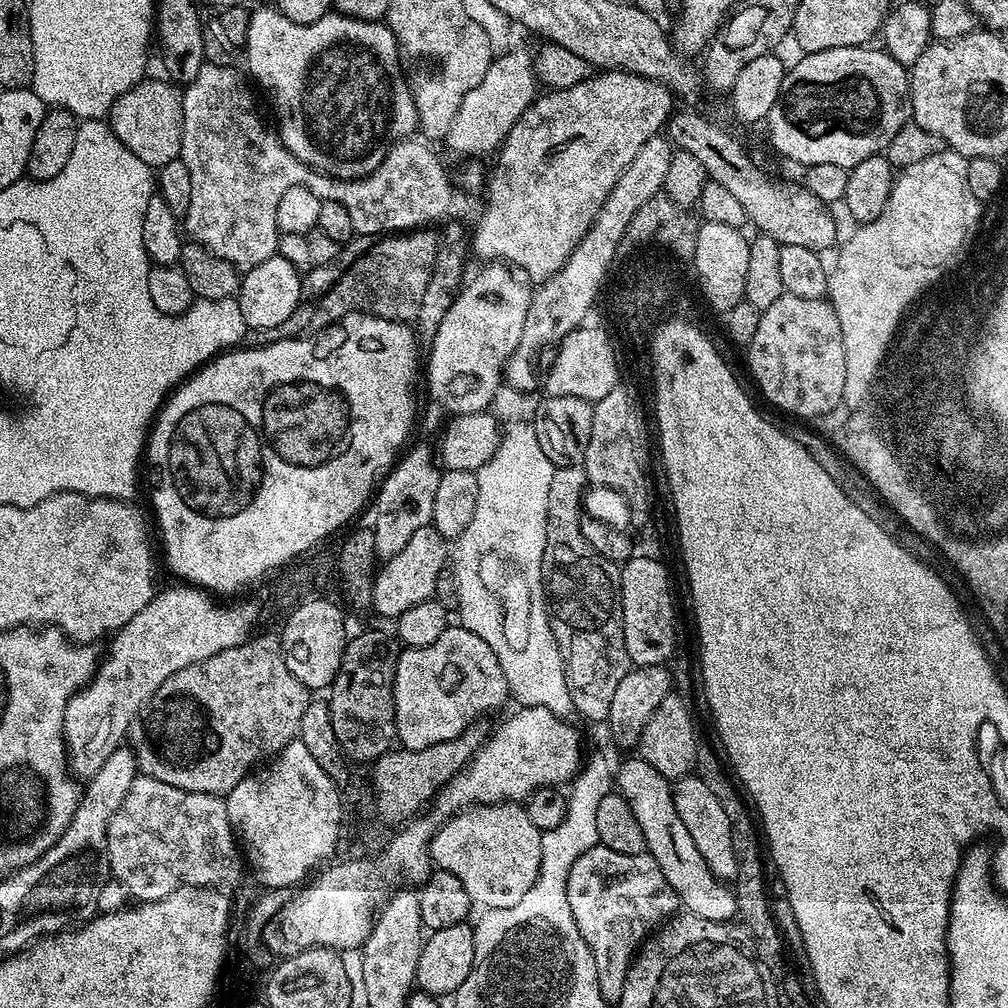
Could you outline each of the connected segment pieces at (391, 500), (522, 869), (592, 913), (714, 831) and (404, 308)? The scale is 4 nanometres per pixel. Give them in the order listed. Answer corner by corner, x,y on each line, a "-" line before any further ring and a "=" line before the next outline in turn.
424,444
418,445
417,448
410,448
397,459
391,471
383,477
374,496
376,529
371,529
370,534
374,538
376,555
381,561
386,561
394,554
398,554
398,550
402,550
402,546
410,542
410,537
416,531
429,527
432,523
434,497
438,491
442,468
433,449
431,452
=
523,803
473,804
443,821
433,831
430,851
433,865
439,871
454,874
454,878
466,886
466,894
470,894
473,905
484,904
485,909
505,908
514,906
514,902
522,902
526,890
530,890
538,878
542,862
542,833
534,822
530,822
530,814
=
597,843
595,848
586,850
586,854
576,859
566,880
566,892
570,898
570,912
578,922
578,930
582,938
586,938
586,946
590,946
590,954
594,954
594,966
598,970
598,988
602,998
609,1006
614,1006
622,998
628,970
632,967
638,949
665,921
677,915
681,907
680,900
674,894
670,882
662,878
658,862
654,862
654,858
647,852
618,854
618,850
610,850
602,843
=
695,774
682,776
673,783
672,797
674,810
678,810
678,818
682,818
694,846
698,846
698,854
702,854
706,866
710,866
710,874
717,876
721,882
735,881
738,858
734,854
732,823
726,810
722,810
722,802
718,802
718,798
710,791
710,786
706,786
706,782
702,782
=
407,230
377,239
372,248
354,261
338,282
334,282
330,291
315,301
316,309
308,320
309,333
315,334
338,324
351,312
370,312
401,322
415,321
440,245
439,235
428,231
432,230

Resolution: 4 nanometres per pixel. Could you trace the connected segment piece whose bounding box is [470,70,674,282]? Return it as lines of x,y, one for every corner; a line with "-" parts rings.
600,70
588,76
584,81
578,82
577,85
570,86
569,89
548,90
544,93
546,93
545,96
543,94
536,96
524,114
514,122
508,136
500,144
498,148
500,157
496,160
496,169
490,172
490,179
486,184
488,205
485,206
484,213
481,214
480,221
476,224
476,232
474,228
474,235
470,240
471,251
475,255
477,252
482,258
481,261
503,262
513,269
519,270
529,281
536,280
535,282
549,280
554,273
562,270
562,266
568,261
570,254
578,246
578,242
582,242
582,238
588,232
588,227
594,222
598,210
602,210
602,202
606,202
610,190
614,190
614,182
618,182
618,178
622,178
622,170
626,170
626,166
630,166
630,162
634,162
634,154
638,154
638,150
642,150
646,141
651,136
657,135
667,125
669,117
674,112
674,106
672,106
674,96
669,92
668,87
657,80
636,76
633,72
623,70

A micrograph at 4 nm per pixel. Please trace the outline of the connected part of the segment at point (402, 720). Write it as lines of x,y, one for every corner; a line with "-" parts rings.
449,626
430,646
405,647
398,658
392,693
396,707
396,740
412,752
426,750
426,746
434,746
434,742
458,738
475,720
487,717
491,708
500,708
510,700
508,679
502,674
494,650
490,650
478,634
463,626

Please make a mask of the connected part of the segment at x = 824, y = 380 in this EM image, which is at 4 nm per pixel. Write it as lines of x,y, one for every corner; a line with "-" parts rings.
780,296
774,306
761,311
758,331
746,345
746,352
761,394
792,416
815,418
845,399
848,379
842,329
827,299

